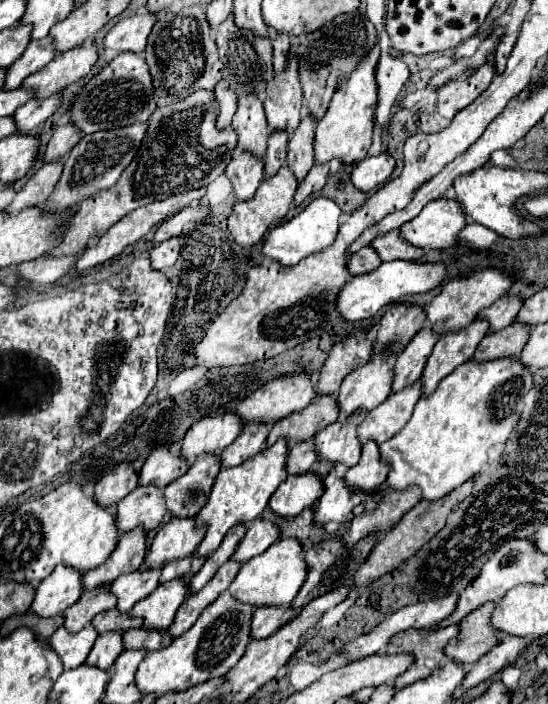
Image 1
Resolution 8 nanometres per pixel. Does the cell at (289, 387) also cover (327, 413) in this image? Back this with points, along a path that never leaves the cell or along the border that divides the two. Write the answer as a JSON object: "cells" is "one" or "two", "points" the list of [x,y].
{"cells":"two","points":[[269,428],[273,424],[279,423],[279,420],[286,419],[287,416],[296,415],[297,412],[303,411],[303,408],[306,408],[316,395]]}

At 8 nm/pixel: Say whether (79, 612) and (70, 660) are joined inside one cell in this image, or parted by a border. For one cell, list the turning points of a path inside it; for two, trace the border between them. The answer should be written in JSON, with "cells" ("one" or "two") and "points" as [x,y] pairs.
{"cells":"two","points":[[63,625],[70,633],[77,633],[91,623]]}

